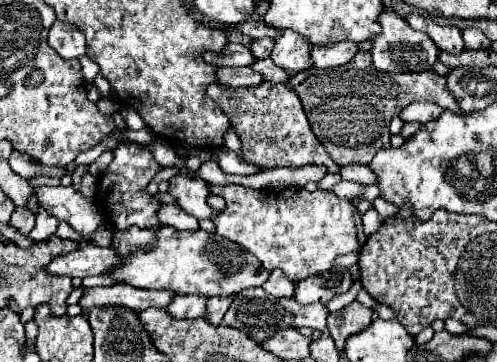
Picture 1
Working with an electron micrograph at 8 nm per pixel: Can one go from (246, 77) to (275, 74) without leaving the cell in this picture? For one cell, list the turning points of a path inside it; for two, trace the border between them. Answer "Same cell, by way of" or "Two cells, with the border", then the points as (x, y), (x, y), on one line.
Two cells, with the border (251, 67), (251, 70), (253, 70), (253, 72), (258, 72), (259, 74), (261, 74), (261, 76), (264, 78), (264, 81)

